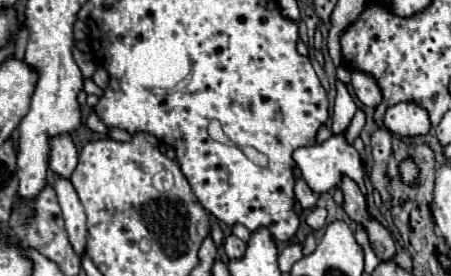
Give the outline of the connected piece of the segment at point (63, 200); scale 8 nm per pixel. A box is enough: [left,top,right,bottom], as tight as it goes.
[54,177,88,259]

